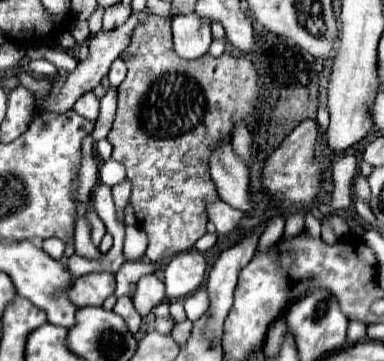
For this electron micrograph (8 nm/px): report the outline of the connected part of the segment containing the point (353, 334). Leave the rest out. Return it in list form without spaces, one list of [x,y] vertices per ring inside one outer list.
[[[349,320],[347,328],[347,344],[355,344],[365,338],[365,324],[361,320]]]

